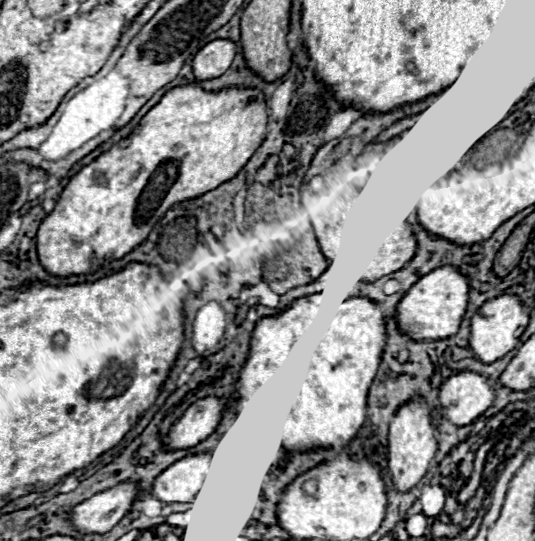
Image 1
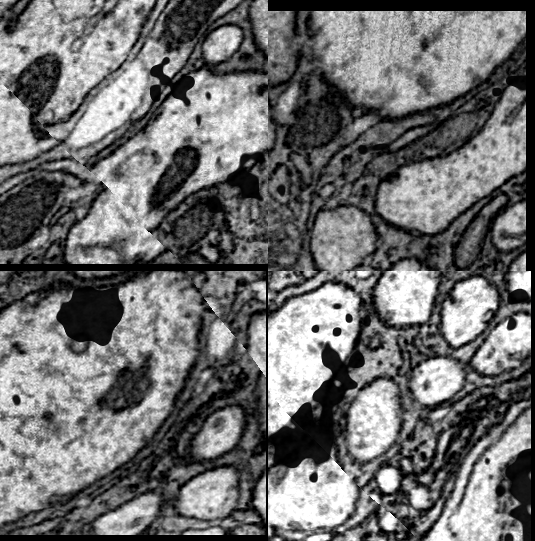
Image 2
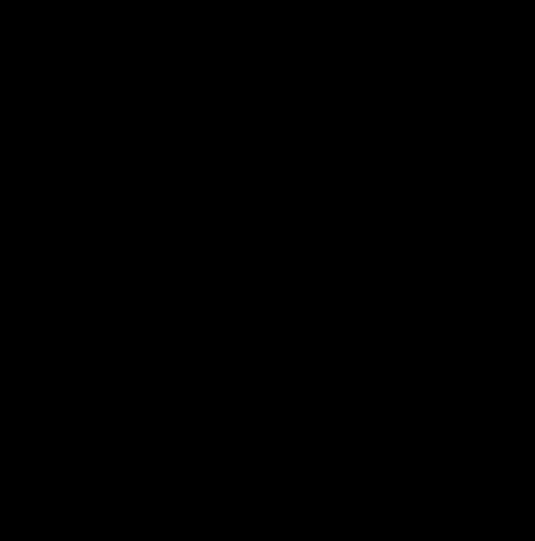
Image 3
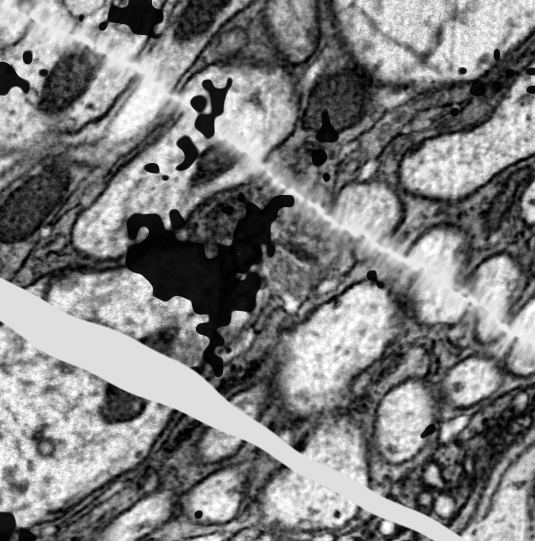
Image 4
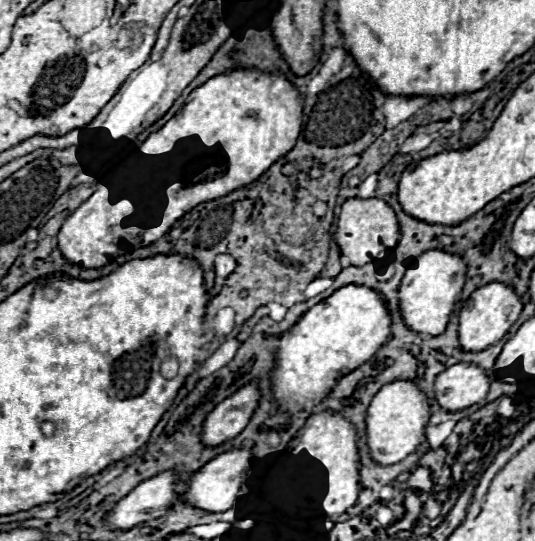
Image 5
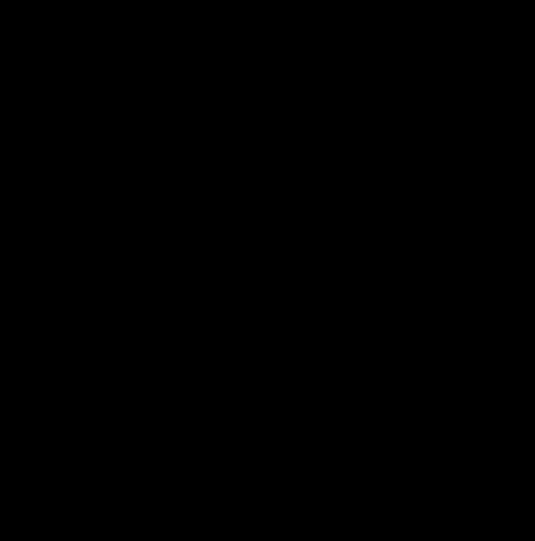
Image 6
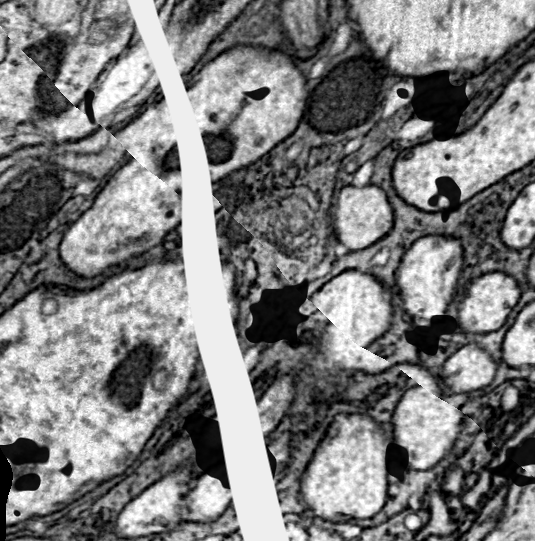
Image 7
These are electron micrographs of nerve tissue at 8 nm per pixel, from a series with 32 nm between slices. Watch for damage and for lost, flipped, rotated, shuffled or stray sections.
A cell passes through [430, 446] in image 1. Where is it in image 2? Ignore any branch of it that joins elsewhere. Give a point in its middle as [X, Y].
[376, 417]

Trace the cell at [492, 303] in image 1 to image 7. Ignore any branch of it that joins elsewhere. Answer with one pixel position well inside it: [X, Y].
[489, 301]

